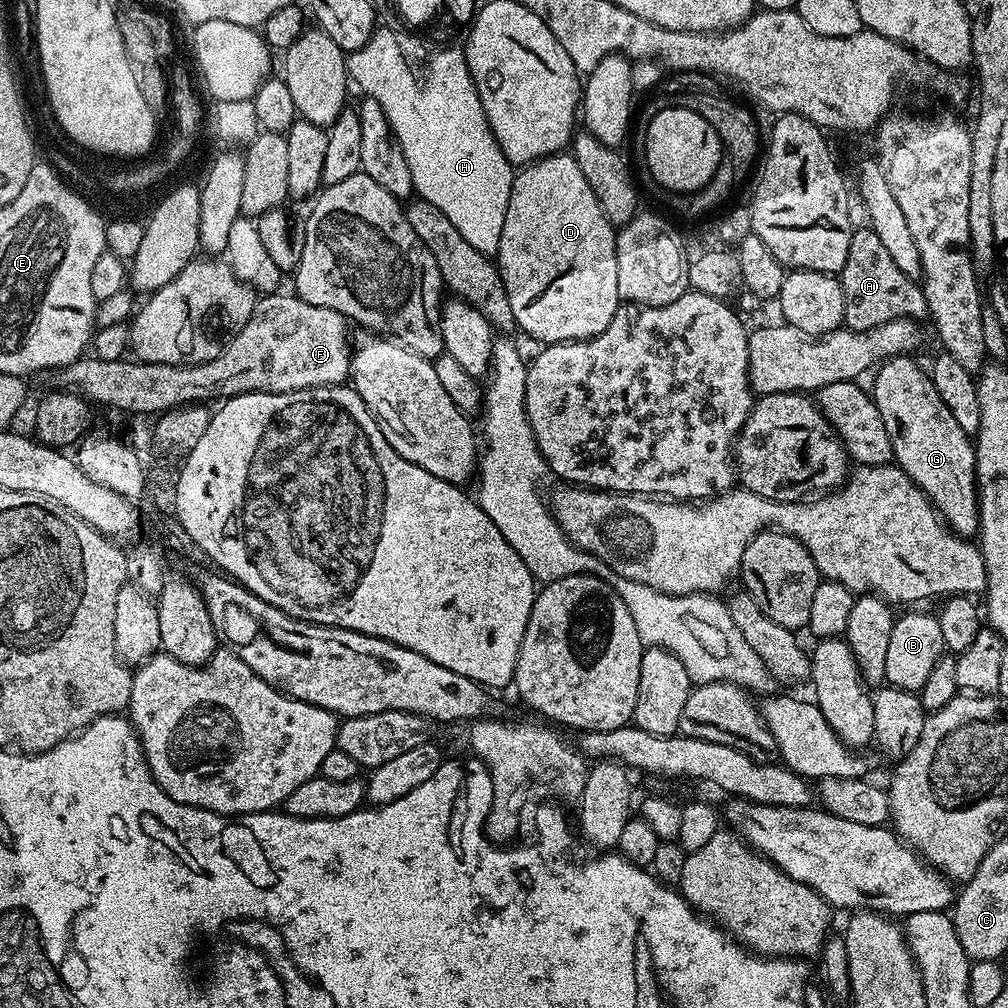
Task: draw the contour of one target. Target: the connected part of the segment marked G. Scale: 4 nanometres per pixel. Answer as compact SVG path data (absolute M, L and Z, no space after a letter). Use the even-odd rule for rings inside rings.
M908 354L891 356L875 369L876 381L870 387L872 401L878 406L878 414L882 414L882 423L886 425L886 434L892 443L892 455L898 467L923 490L951 531L965 538L975 537L980 523L980 506L973 441L969 433L958 426L958 421L954 414L950 414L946 402L942 402L938 390L934 390L931 375L925 369L923 372L912 359Z

